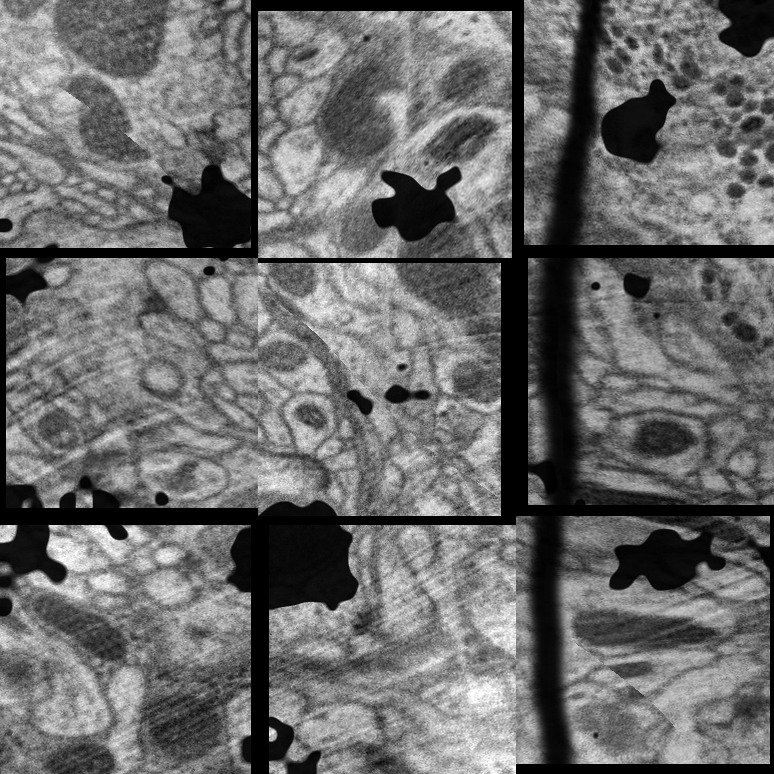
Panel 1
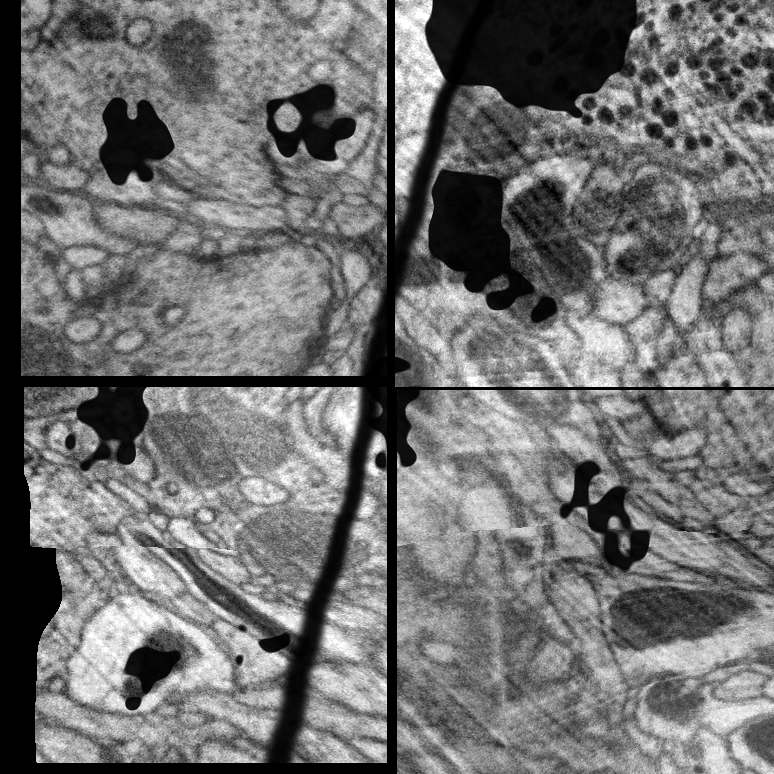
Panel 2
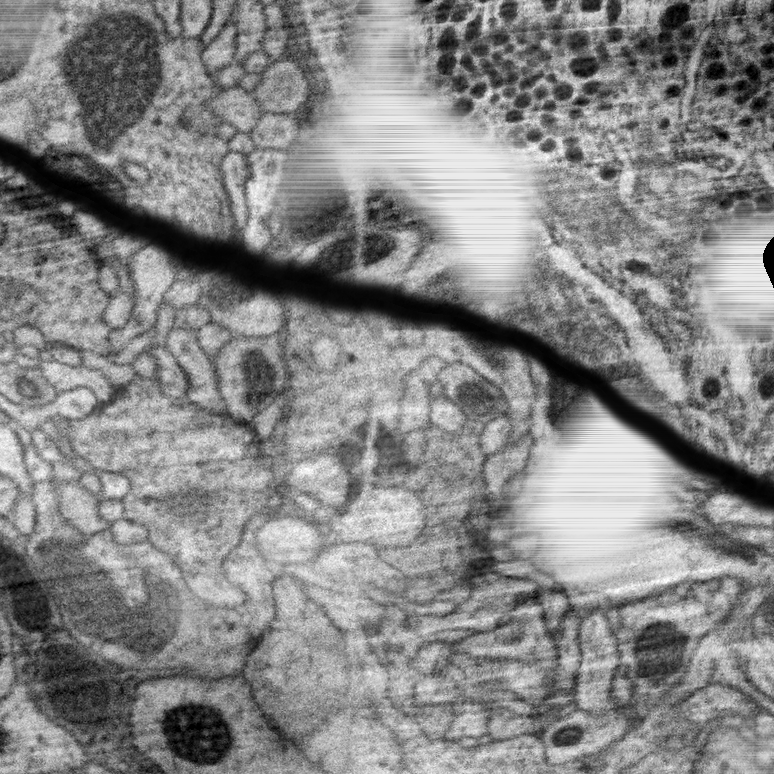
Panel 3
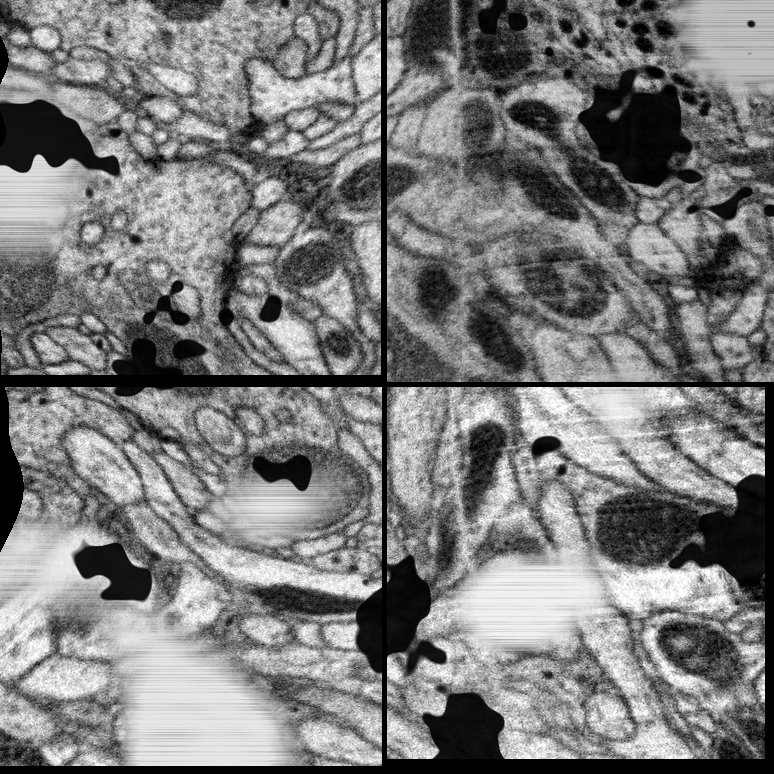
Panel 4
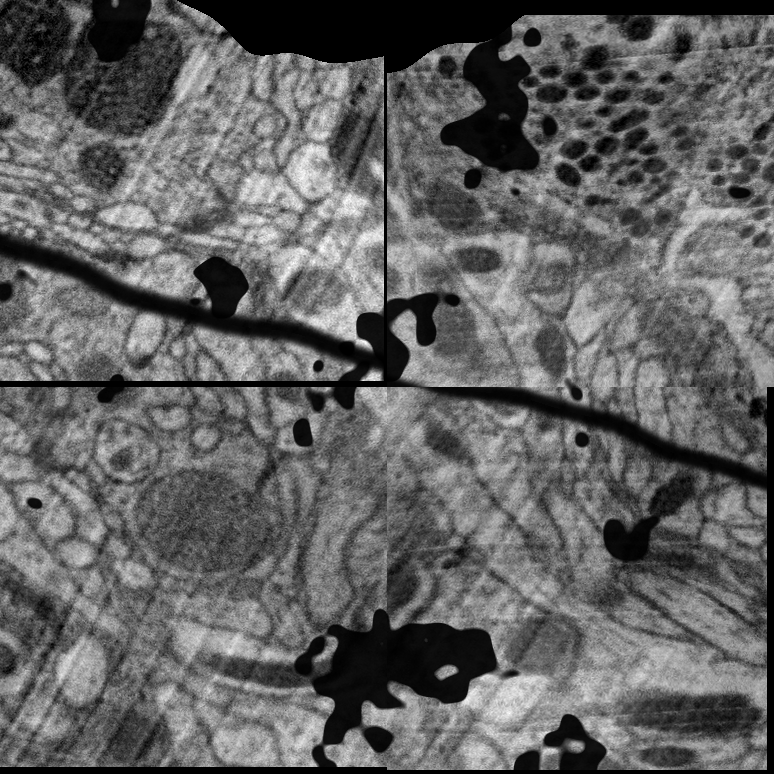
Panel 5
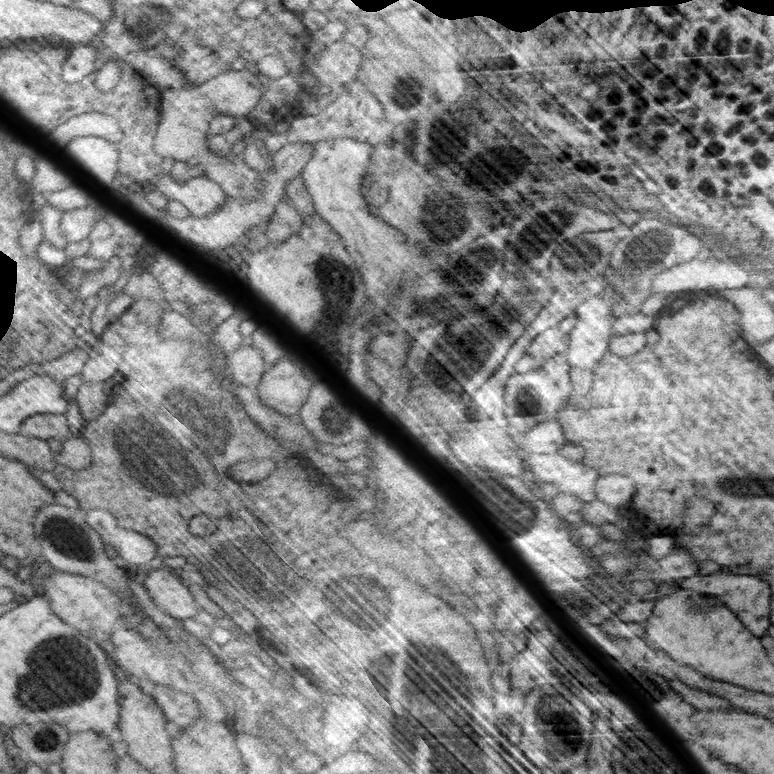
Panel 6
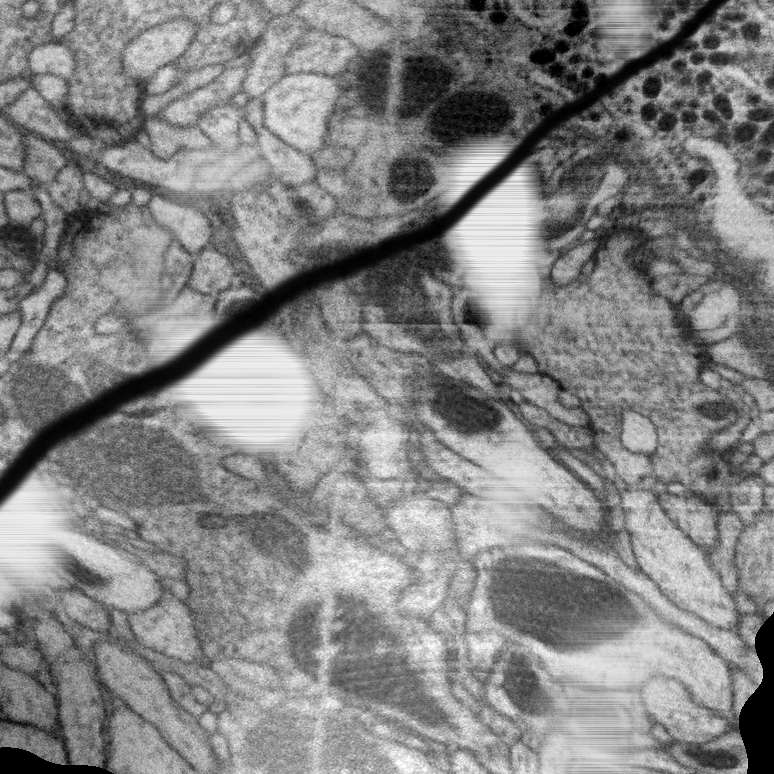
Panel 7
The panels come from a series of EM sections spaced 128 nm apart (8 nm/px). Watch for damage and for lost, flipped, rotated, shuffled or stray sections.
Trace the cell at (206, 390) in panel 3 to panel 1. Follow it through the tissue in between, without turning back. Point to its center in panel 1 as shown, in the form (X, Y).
(254, 380)

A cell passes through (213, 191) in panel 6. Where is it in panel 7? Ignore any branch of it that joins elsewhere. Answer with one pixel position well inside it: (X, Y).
(165, 140)

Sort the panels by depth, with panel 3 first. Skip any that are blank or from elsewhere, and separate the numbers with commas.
3, 1, 5, 4, 2, 7, 6

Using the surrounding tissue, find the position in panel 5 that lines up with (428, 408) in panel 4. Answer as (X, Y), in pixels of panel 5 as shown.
(371, 489)

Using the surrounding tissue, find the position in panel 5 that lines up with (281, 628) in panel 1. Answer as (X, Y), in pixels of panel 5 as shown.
(196, 627)

